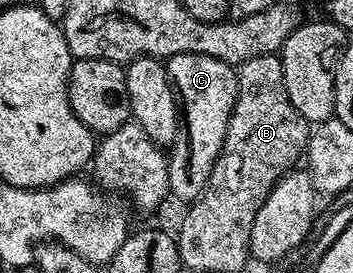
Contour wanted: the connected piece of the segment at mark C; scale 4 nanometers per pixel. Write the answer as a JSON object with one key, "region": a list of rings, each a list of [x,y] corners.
{"region":[[[196,53],[172,55],[165,60],[165,65],[178,101],[178,132],[168,148],[169,194],[193,201],[206,188],[218,154],[222,152],[238,92],[238,73],[229,63]]]}

